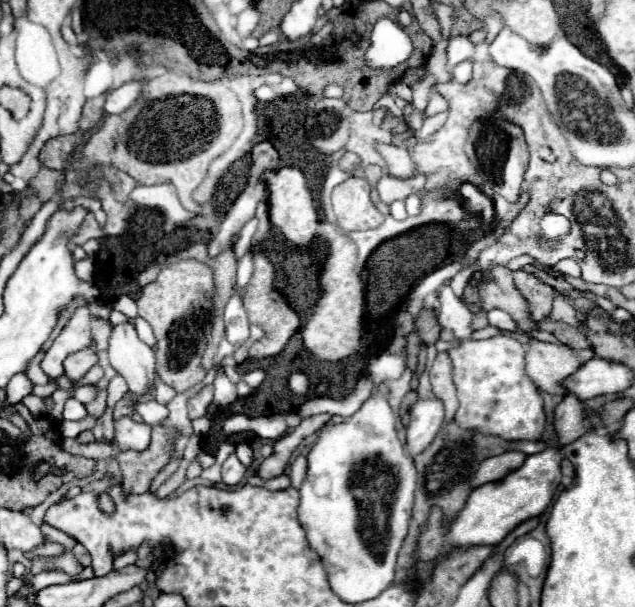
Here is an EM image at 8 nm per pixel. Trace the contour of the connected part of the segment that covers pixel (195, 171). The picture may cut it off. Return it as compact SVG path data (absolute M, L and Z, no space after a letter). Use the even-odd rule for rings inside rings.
M165 72L151 78L137 102L119 116L107 116L103 126L93 134L85 146L85 158L81 162L69 164L69 154L73 144L79 140L81 132L93 126L101 116L105 96L87 100L83 122L77 134L51 138L41 150L41 162L53 170L73 168L77 172L95 174L97 166L111 164L137 182L145 184L163 184L169 182L177 188L181 198L191 196L191 192L201 184L207 174L207 168L213 158L223 154L239 136L243 128L241 104L233 92L223 82L199 82L191 80L185 74ZM113 142L113 146L111 146Z

